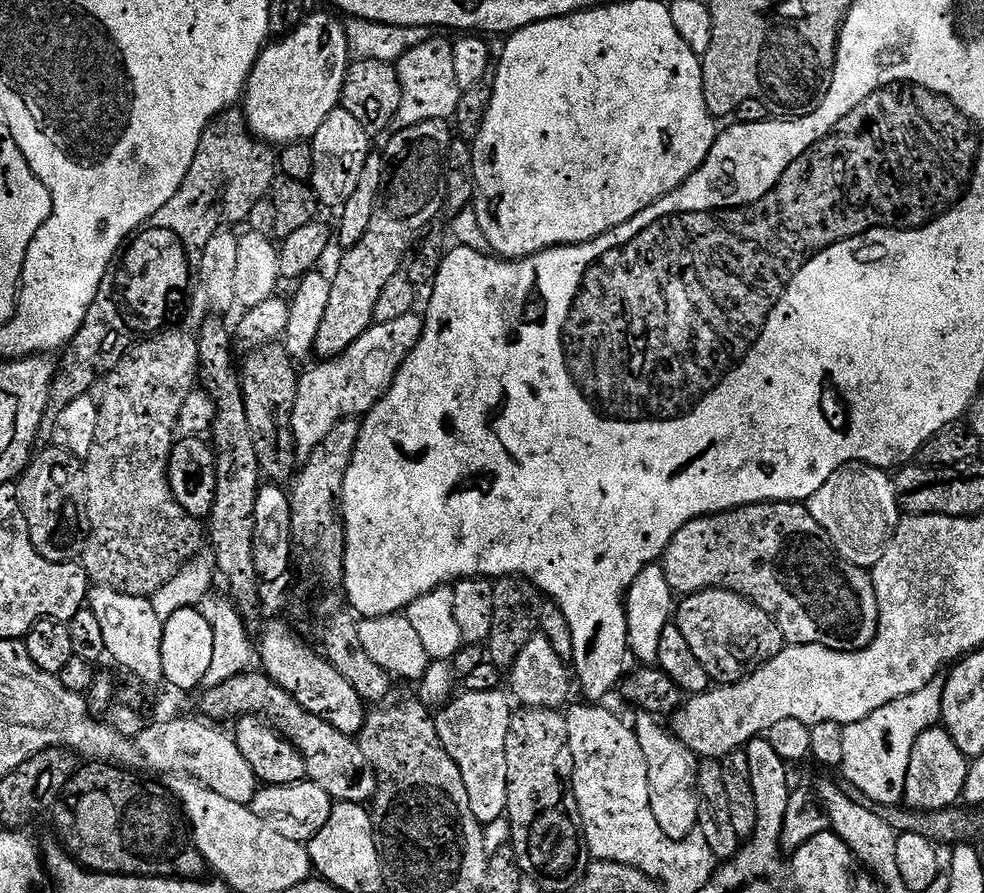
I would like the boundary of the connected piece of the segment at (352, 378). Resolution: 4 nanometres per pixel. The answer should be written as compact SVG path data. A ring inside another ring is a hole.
M416 312L395 321L373 323L343 354L318 362L299 375L291 418L296 451L301 457L308 457L340 419L367 415L393 384L402 362L420 340L422 328L423 317Z

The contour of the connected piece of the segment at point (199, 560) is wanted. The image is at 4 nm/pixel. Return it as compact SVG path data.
M205 546L196 553L194 559L180 568L174 578L166 582L150 598L154 606L154 614L157 615L159 621L166 622L170 615L178 610L199 605L198 610L214 630L213 661L210 662L210 667L206 670L206 676L201 684L205 691L221 685L222 682L234 676L243 675L254 662L254 644L253 641L252 644L250 642L244 622L245 617L237 608L235 601L229 595L224 594L214 599L208 598L201 605L198 603L209 592L217 572L216 551L211 546Z

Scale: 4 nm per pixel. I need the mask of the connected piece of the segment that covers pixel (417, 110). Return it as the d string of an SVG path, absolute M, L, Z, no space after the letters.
M433 35L402 54L395 62L396 73L402 86L402 102L398 106L398 114L394 114L392 128L401 132L410 126L418 126L418 122L427 120L448 120L455 117L461 89L454 74L451 39L443 40L443 35Z

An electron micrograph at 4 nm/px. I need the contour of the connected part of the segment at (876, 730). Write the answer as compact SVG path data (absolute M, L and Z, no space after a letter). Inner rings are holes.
M937 678L922 690L882 706L882 710L874 710L874 714L862 718L862 722L844 725L842 742L845 752L842 753L839 771L861 792L859 795L865 801L876 806L900 804L903 801L908 758L918 736L927 728L937 727L941 723L943 690L944 680Z

